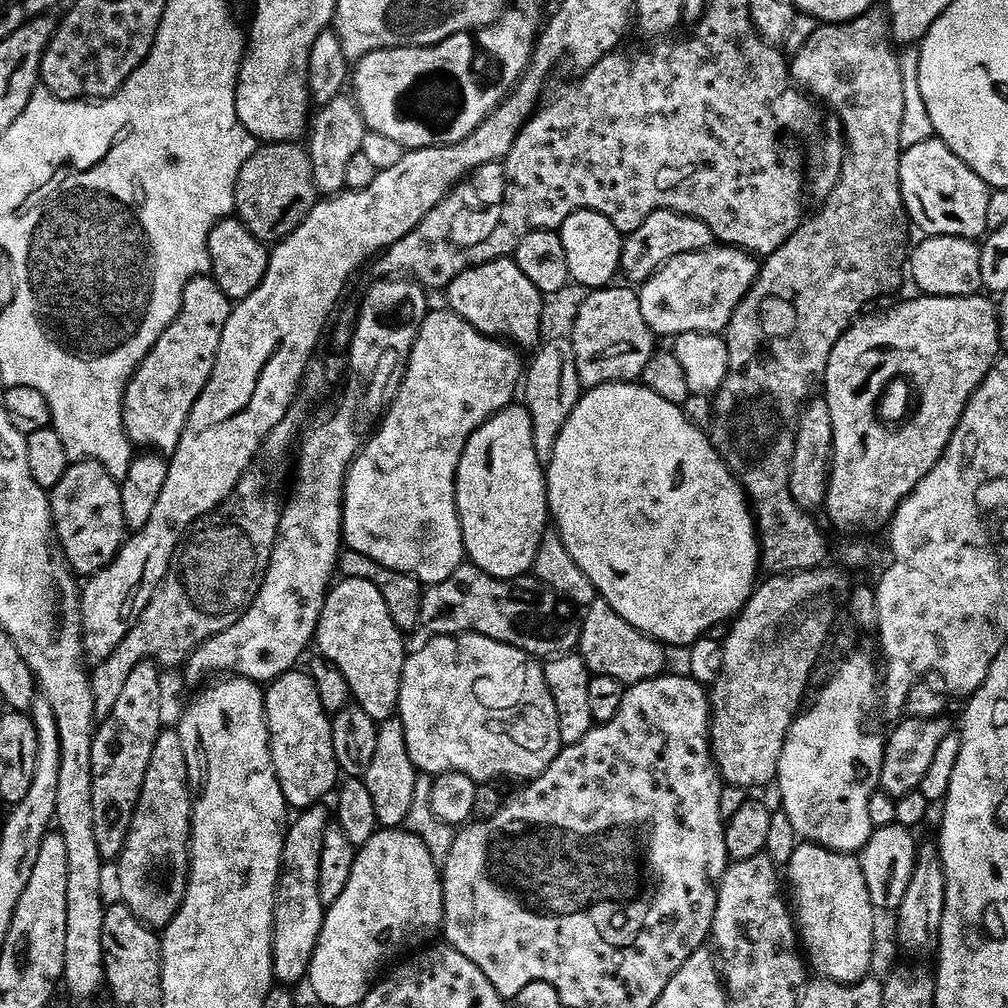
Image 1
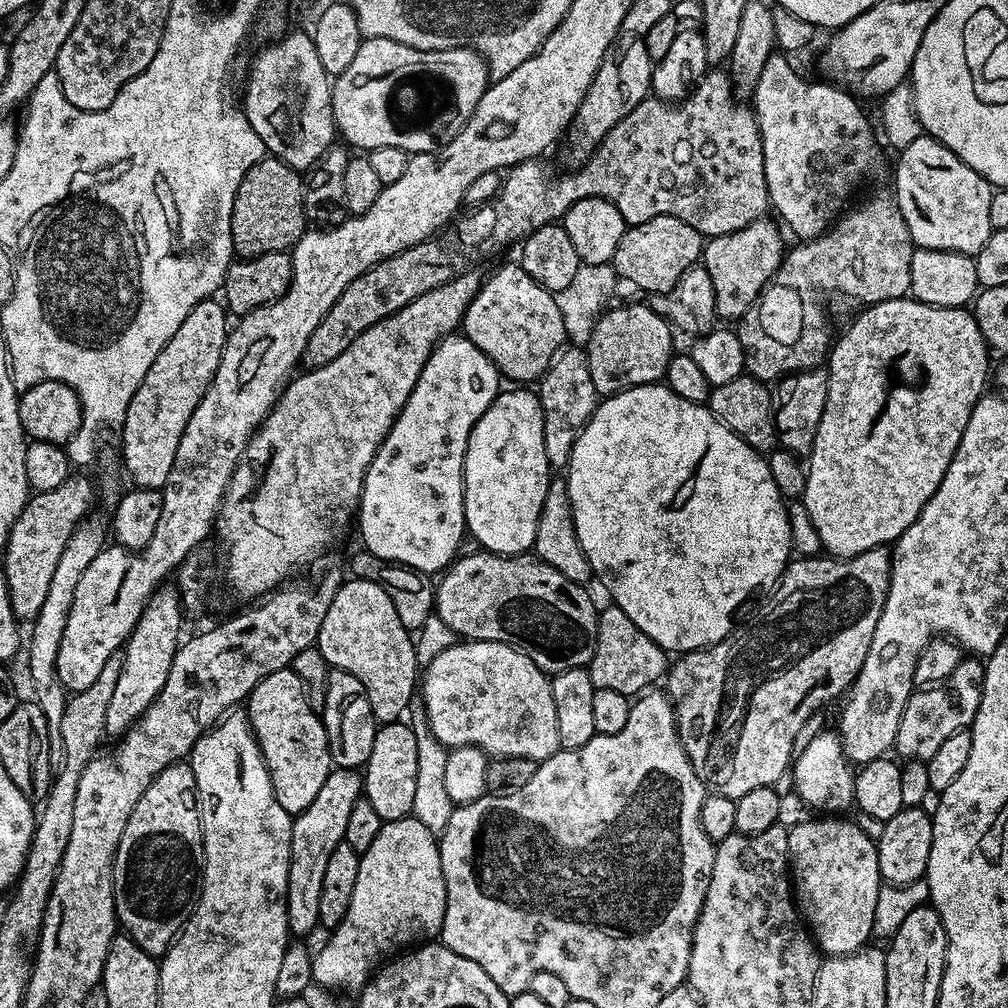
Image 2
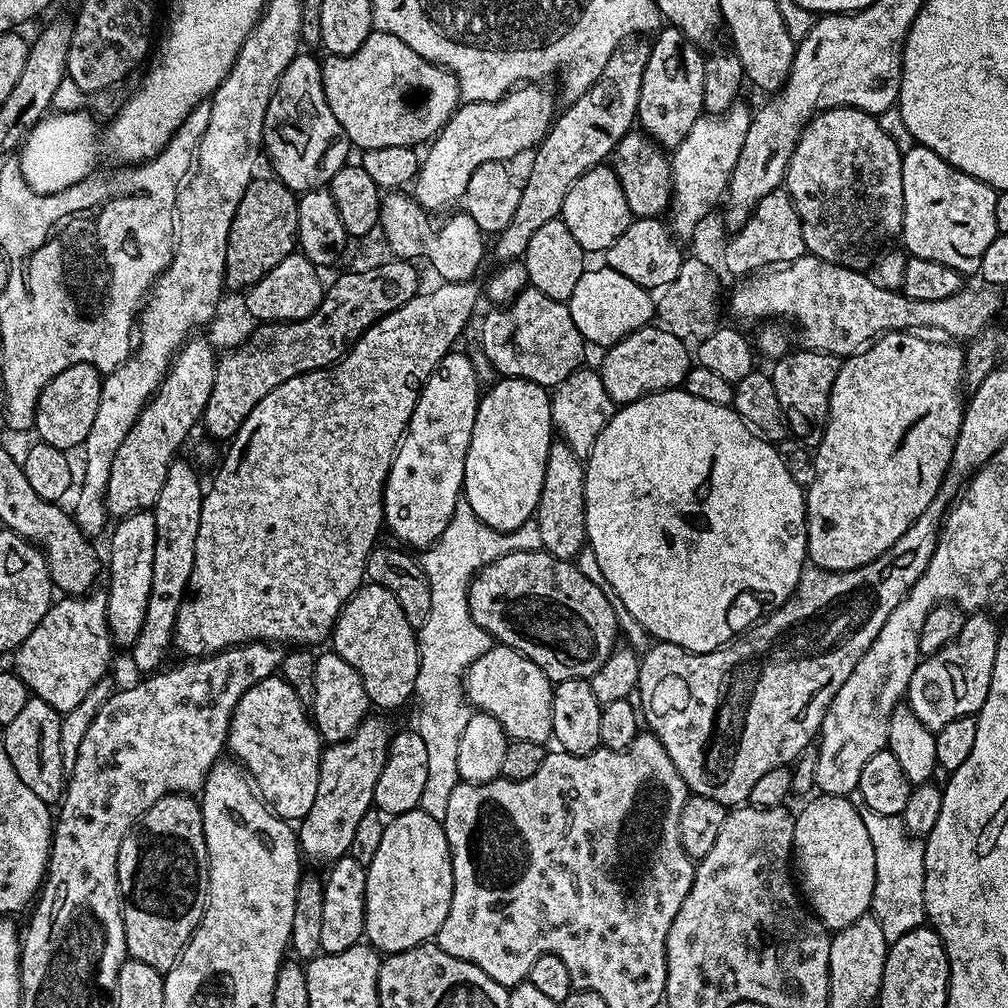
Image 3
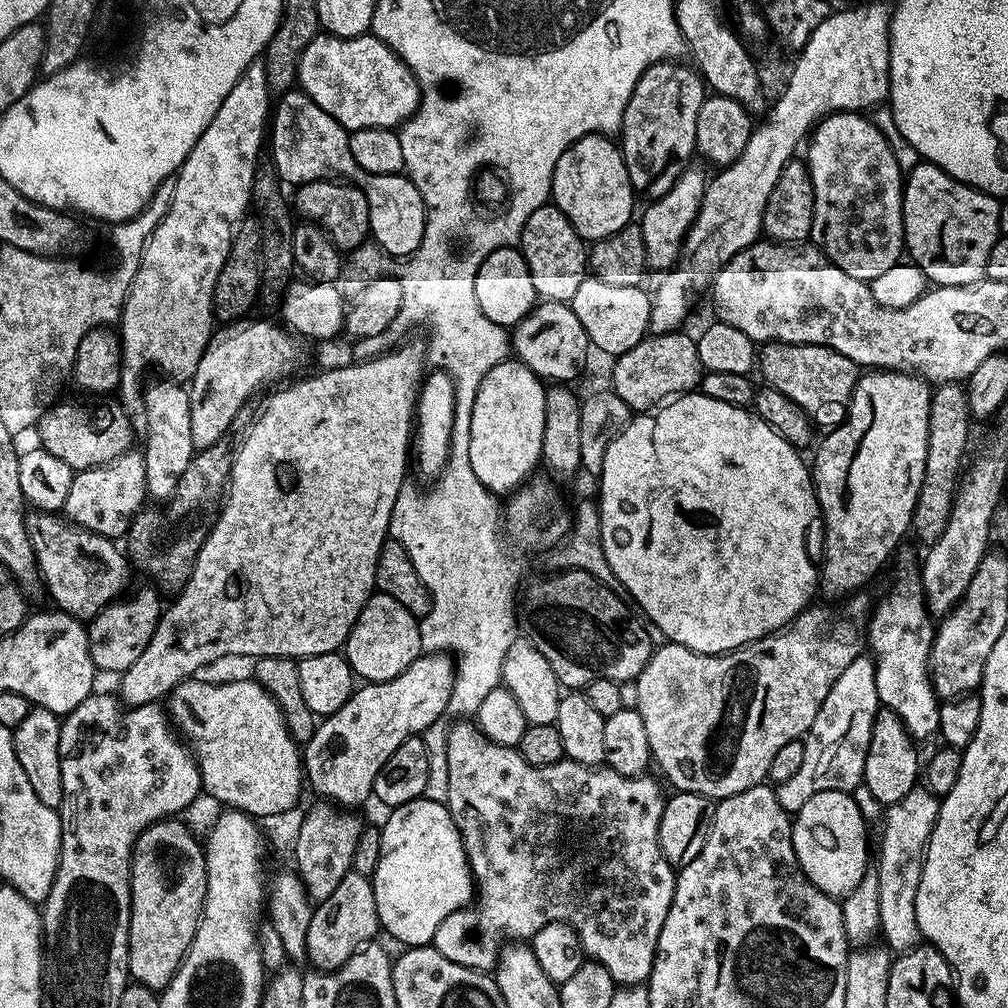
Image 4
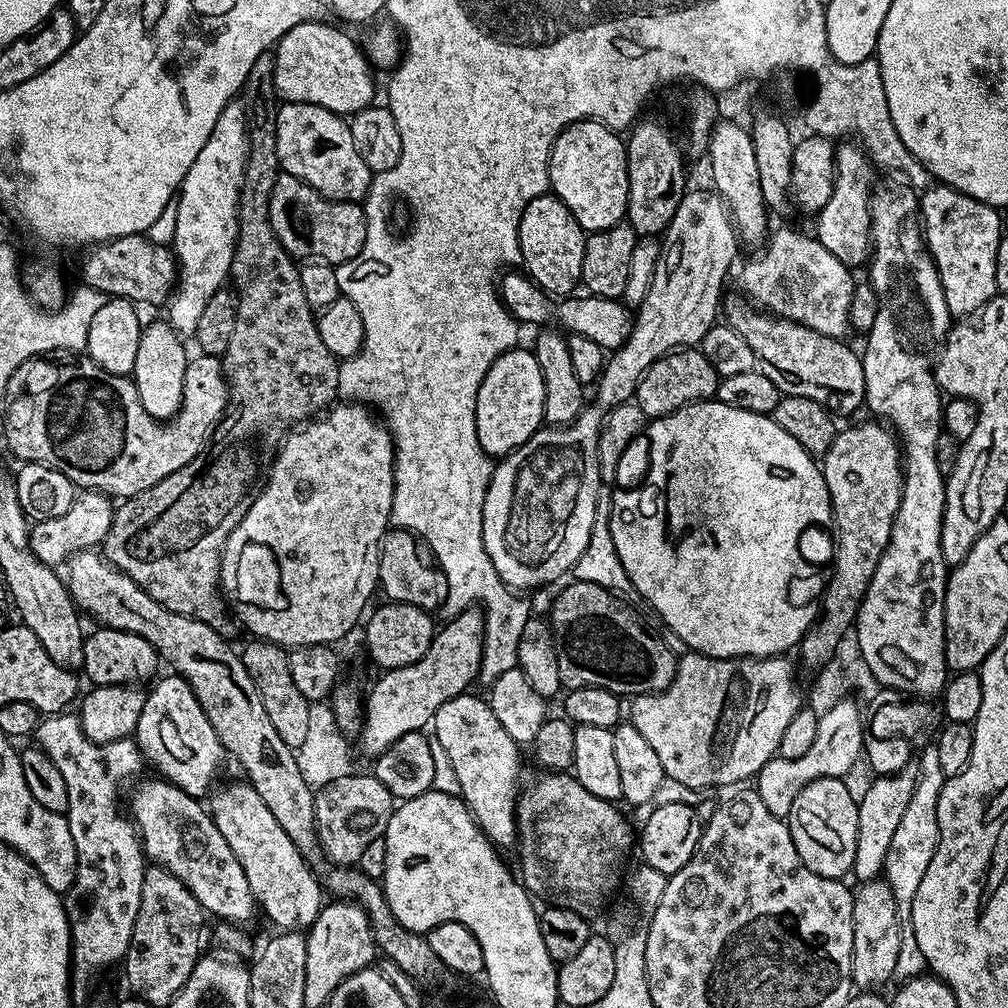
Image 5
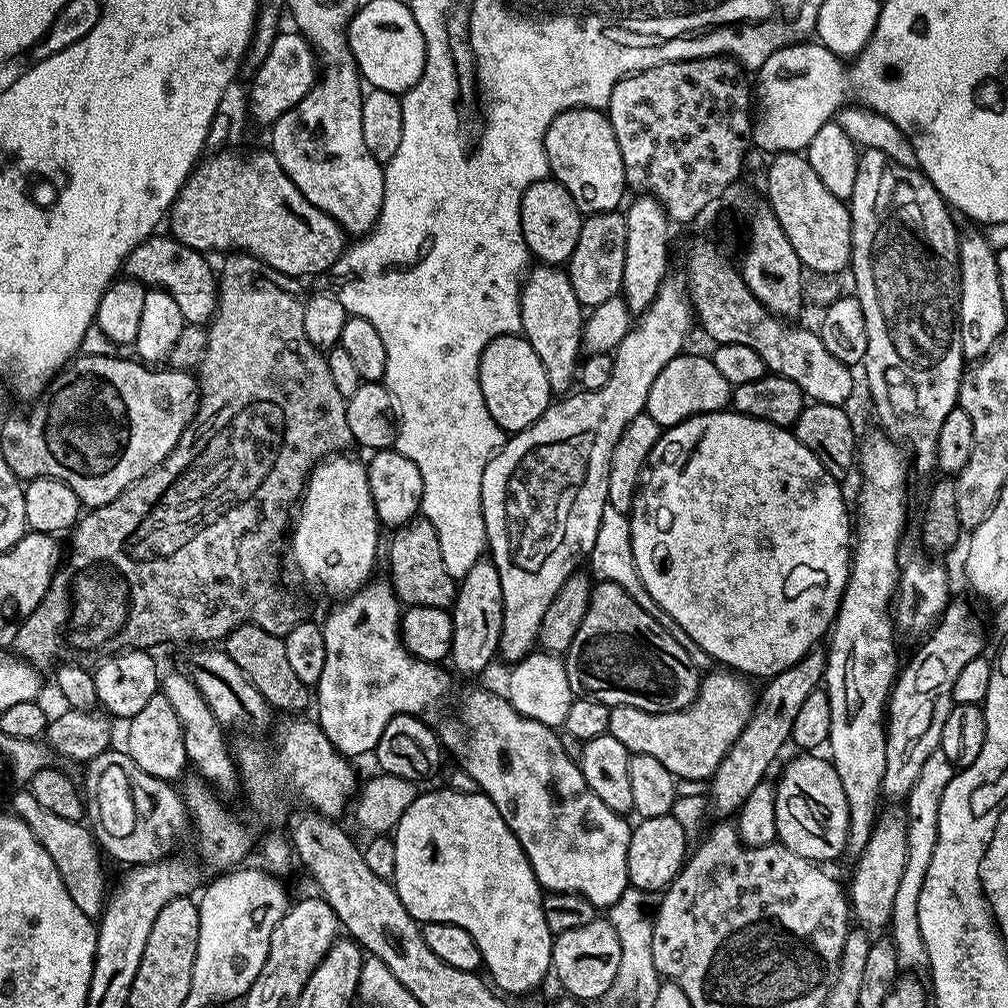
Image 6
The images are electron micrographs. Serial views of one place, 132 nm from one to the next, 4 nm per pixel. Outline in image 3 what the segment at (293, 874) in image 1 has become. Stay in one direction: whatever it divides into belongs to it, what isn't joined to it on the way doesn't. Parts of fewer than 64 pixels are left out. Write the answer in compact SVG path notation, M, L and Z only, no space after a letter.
M369 714L348 740L328 744L321 751L318 794L314 794L310 814L306 814L298 824L298 847L307 859L309 856L328 866L339 856L349 855L358 821L373 807L374 786L378 786L378 774L382 774L382 766L386 766L393 735L394 728L386 721Z

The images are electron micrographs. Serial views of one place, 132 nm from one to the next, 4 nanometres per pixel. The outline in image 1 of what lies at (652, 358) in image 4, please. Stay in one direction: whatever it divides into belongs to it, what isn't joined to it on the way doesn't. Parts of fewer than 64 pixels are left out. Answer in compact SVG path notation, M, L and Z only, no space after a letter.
M605 286L591 289L581 302L581 308L574 320L570 337L574 346L574 366L578 366L578 378L585 389L599 384L635 381L642 374L642 366L650 362L650 354L654 350L654 337L650 326L646 326L646 318L642 318L639 295L633 289L631 292L628 288L616 287Z

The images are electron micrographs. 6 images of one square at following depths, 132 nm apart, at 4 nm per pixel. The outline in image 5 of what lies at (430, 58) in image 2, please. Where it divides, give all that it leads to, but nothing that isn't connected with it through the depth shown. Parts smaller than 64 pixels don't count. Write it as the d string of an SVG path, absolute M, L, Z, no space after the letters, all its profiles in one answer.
M307 20L294 30L290 30L277 44L274 45L274 86L277 97L289 104L313 104L326 110L336 112L348 118L361 112L373 103L376 96L376 84L372 81L374 69L364 55L363 47L356 44L343 32L343 27L335 28L324 20Z

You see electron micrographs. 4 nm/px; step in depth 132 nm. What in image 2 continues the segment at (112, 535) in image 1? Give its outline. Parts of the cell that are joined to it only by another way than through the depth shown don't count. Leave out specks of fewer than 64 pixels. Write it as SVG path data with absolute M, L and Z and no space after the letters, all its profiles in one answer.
M70 474L62 486L54 490L36 492L29 495L28 504L18 514L4 548L4 568L2 575L8 583L10 602L17 620L31 622L35 620L46 594L50 591L50 578L54 575L54 566L66 550L66 542L74 530L93 511L92 503L98 500L98 488L88 476Z

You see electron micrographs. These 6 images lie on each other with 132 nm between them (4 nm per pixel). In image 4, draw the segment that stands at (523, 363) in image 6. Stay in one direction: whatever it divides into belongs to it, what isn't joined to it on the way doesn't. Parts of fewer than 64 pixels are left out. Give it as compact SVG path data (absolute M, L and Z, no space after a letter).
M515 358L503 360L482 378L478 398L474 398L474 414L470 418L470 466L474 466L474 474L478 474L478 482L482 482L486 490L511 494L537 471L542 460L542 430L546 427L545 391L545 381Z

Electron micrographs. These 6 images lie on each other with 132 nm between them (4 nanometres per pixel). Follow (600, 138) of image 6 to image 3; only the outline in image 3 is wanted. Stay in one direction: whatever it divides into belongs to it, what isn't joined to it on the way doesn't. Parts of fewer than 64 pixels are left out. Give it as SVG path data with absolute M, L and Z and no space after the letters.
M597 166L586 170L574 186L570 186L570 194L566 194L566 202L562 202L559 219L563 220L566 230L574 234L574 242L582 246L585 254L602 254L626 230L633 219L630 206L626 202L626 194L622 190L616 171L611 166Z

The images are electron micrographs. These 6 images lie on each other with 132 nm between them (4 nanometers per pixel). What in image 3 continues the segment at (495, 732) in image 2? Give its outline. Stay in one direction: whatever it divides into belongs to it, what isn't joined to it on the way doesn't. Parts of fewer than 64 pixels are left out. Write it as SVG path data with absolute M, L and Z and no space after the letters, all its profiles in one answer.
M497 643L478 662L474 662L464 674L464 695L473 709L490 714L498 718L502 730L509 741L521 740L522 742L538 742L547 745L552 740L552 690L554 684L548 675L530 658L526 658L518 650L507 648L505 644Z

